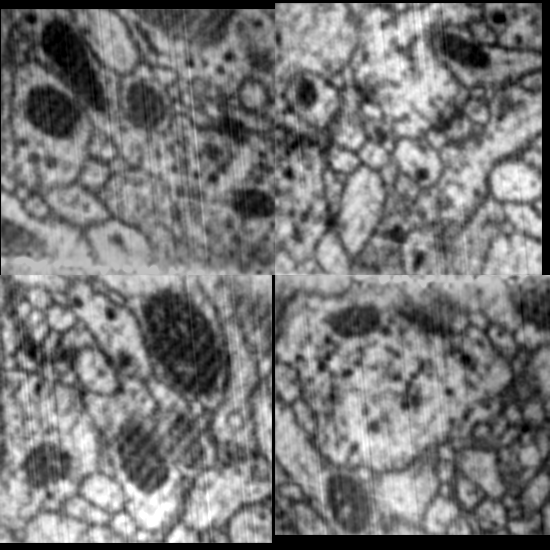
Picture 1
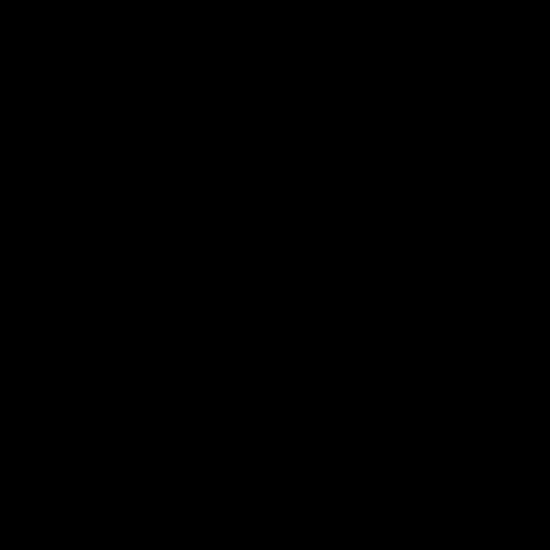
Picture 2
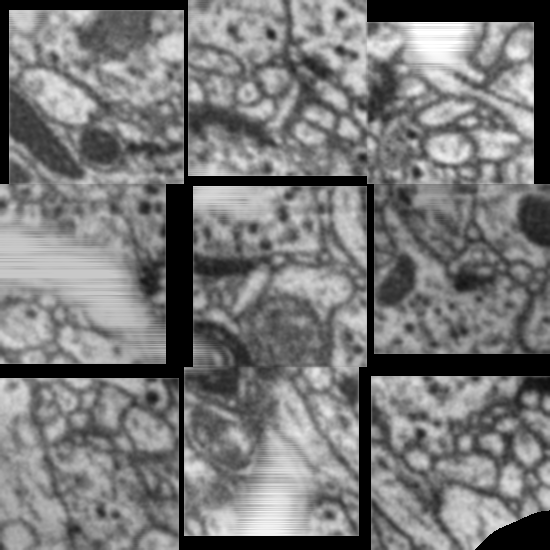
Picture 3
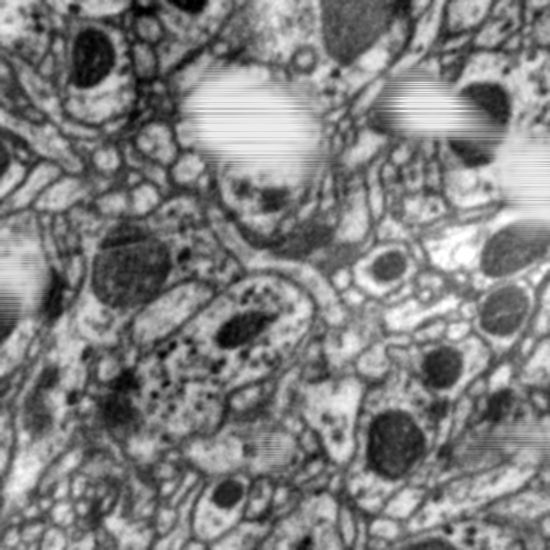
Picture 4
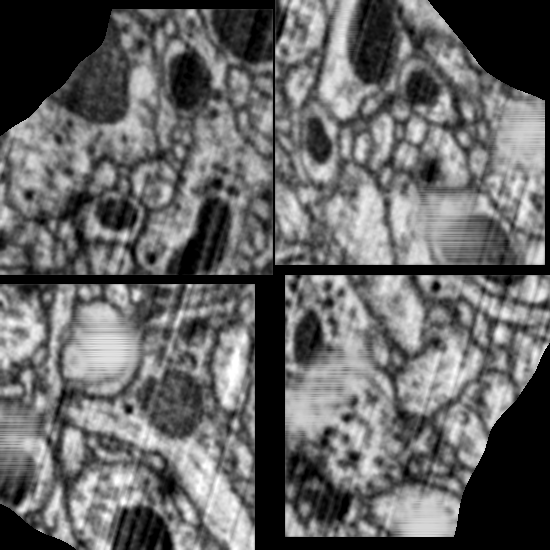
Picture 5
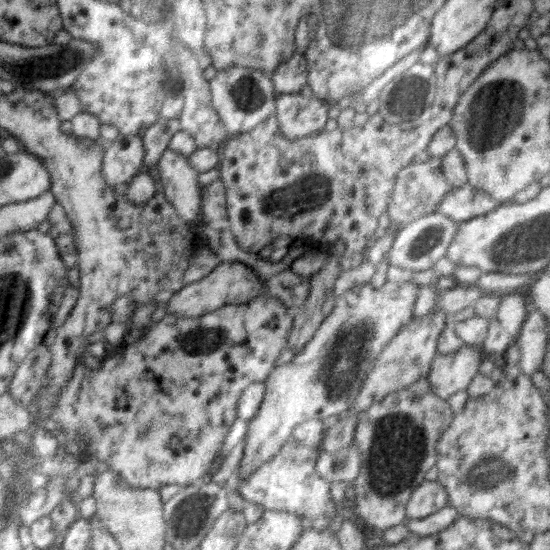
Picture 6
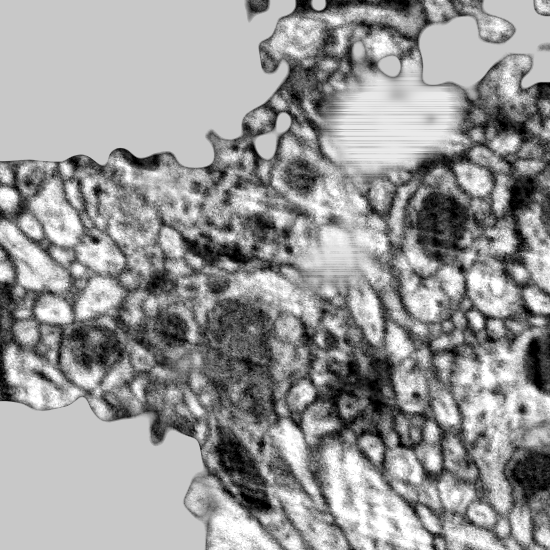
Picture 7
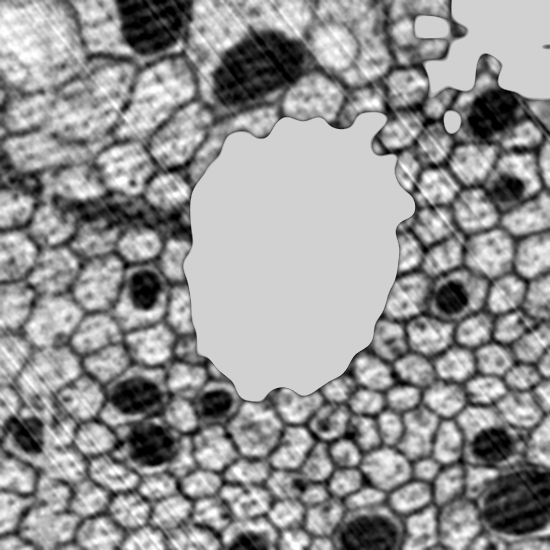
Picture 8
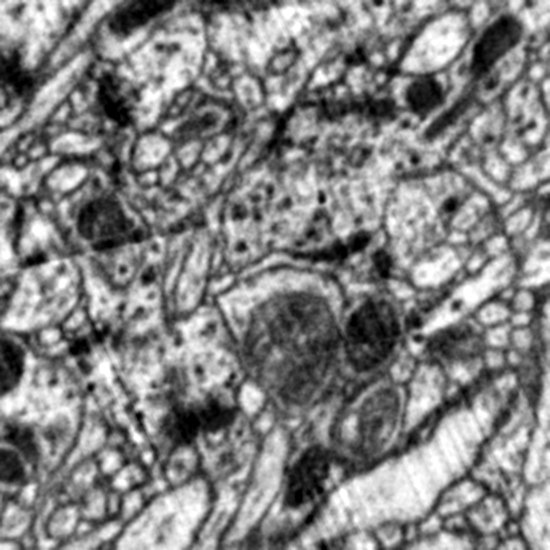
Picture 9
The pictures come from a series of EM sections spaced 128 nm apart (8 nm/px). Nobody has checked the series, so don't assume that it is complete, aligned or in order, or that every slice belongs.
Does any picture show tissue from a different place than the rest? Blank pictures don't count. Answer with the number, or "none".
8

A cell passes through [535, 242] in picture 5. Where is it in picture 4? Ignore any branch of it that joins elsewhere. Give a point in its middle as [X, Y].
[402, 505]

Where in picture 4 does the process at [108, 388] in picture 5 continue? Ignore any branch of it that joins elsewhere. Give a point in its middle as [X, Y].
[45, 139]

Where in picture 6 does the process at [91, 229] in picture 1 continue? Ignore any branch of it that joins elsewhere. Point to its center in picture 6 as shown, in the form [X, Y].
[417, 247]

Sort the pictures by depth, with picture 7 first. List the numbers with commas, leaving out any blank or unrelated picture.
7, 9, 3, 1, 6, 5, 4

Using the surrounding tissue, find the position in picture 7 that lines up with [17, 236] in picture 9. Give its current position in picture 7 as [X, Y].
[532, 236]

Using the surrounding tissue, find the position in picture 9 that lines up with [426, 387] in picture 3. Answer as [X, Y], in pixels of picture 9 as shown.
[158, 412]

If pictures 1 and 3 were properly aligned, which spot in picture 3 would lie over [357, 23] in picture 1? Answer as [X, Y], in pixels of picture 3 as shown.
[293, 0]

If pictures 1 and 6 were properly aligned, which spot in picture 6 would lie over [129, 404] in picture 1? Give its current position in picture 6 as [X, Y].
[407, 412]

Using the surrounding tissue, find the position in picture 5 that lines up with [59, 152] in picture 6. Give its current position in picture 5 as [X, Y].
[37, 405]

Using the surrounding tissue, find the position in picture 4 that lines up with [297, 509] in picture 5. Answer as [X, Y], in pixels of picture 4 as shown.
[70, 414]

